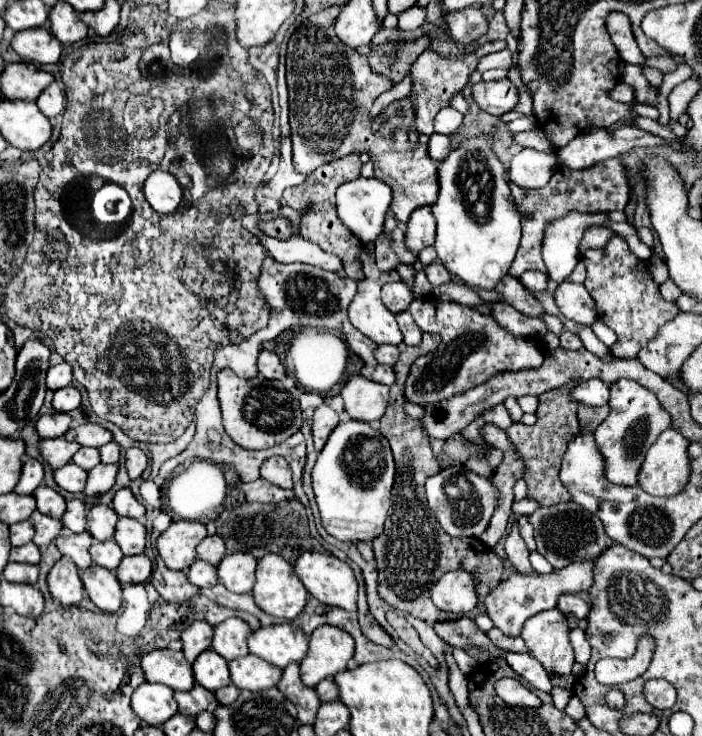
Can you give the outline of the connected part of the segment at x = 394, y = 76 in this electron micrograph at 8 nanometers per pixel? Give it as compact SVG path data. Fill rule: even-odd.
M428 34L416 40L384 42L380 46L370 48L368 64L380 76L386 76L390 80L402 80L404 76L410 74L414 60L428 48L428 44L430 44Z

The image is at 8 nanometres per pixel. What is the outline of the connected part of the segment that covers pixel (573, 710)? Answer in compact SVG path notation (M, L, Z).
M577 696L577 701L569 701L566 710L564 710L568 716L572 716L574 720L582 720L585 717L585 708Z

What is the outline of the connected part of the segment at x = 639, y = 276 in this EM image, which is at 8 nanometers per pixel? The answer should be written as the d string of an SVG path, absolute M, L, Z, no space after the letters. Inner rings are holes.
M614 236L604 250L584 252L582 262L588 270L584 286L596 300L598 318L618 336L618 342L610 348L614 356L636 358L638 352L648 346L648 340L652 340L666 322L680 314L676 302L664 302L658 284L650 276L648 264L630 252L628 242L622 236Z

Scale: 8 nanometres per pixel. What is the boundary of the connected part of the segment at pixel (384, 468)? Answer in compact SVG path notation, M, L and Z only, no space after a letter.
M340 422L320 452L312 478L316 504L328 534L344 542L368 542L376 538L382 532L386 514L392 506L392 484L394 460L386 436L374 430L368 422Z

